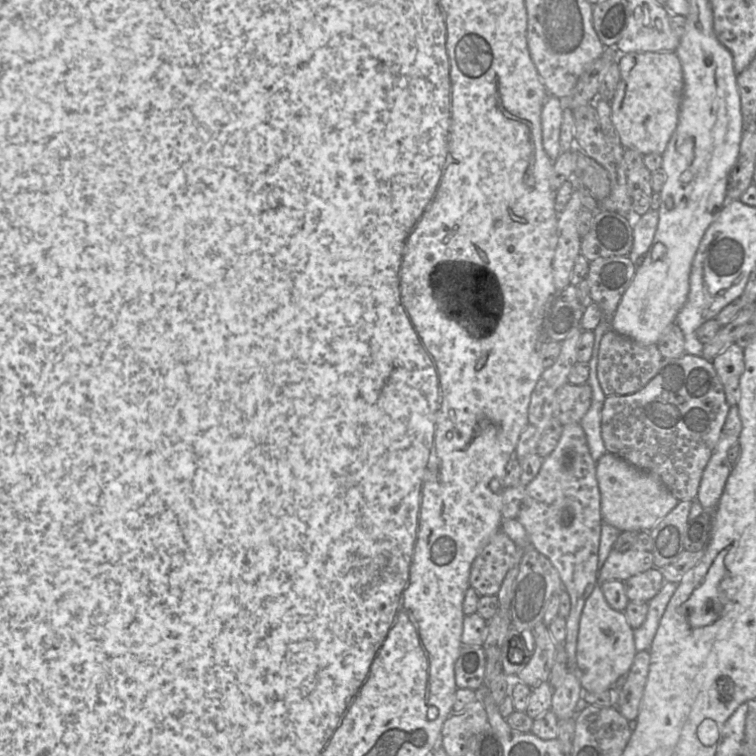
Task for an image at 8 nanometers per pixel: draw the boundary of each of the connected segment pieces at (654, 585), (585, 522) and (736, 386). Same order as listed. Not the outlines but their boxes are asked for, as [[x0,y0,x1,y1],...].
[[624,568,665,603],[518,423,601,670],[712,343,745,405]]

